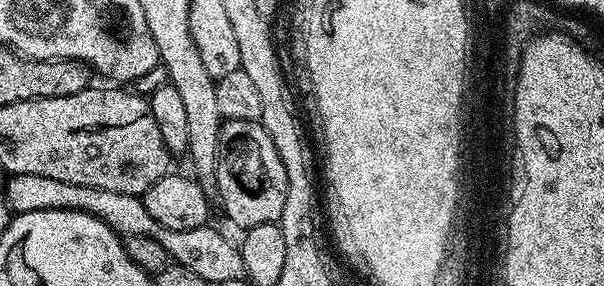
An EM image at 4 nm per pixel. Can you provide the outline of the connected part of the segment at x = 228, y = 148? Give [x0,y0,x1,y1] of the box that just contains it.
[217,119,287,229]

